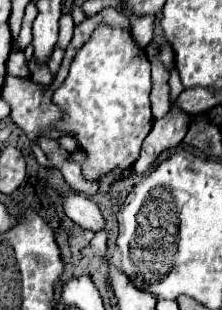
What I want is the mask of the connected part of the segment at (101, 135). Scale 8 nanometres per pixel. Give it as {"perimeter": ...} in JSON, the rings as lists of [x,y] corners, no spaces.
{"perimeter":[[[96,27],[90,41],[76,53],[66,81],[54,91],[52,99],[66,113],[58,127],[74,133],[88,155],[88,161],[82,165],[84,175],[100,181],[100,191],[106,193],[114,181],[112,169],[132,167],[154,123],[150,113],[150,61],[144,49],[124,29]]]}

